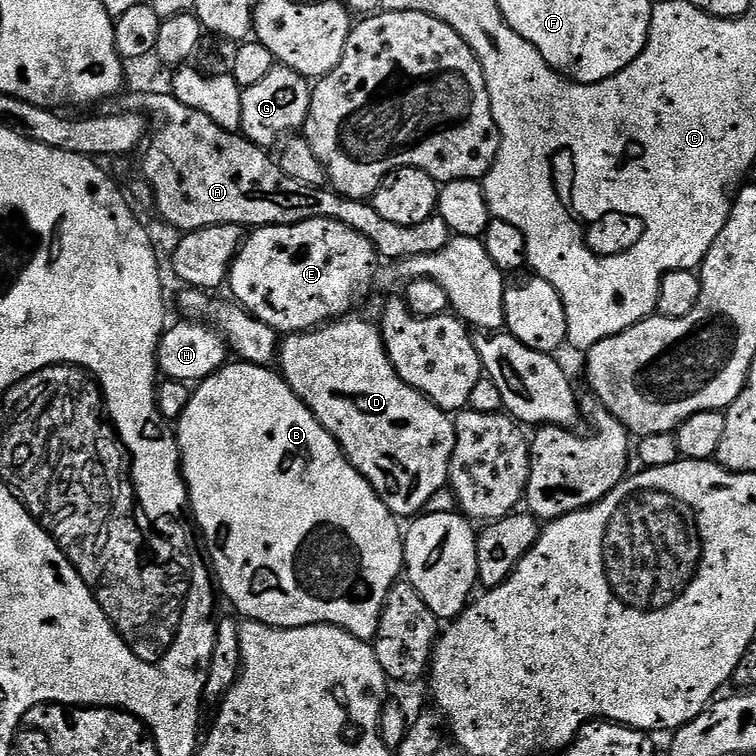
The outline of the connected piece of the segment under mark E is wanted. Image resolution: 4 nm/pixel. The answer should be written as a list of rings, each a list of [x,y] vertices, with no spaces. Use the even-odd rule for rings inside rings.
[[[314,218],[313,220],[298,222],[297,224],[268,224],[264,228],[257,228],[249,231],[247,235],[245,235],[244,242],[240,245],[240,252],[234,258],[232,268],[228,272],[226,284],[227,287],[232,287],[230,296],[235,303],[247,310],[251,316],[256,317],[256,319],[262,322],[266,322],[266,326],[275,328],[277,333],[295,334],[298,332],[310,332],[323,325],[347,317],[349,313],[351,313],[348,311],[350,311],[359,300],[367,298],[368,291],[372,288],[372,279],[376,276],[376,260],[378,261],[378,253],[375,246],[371,244],[365,236],[358,234],[356,230],[337,220]]]

